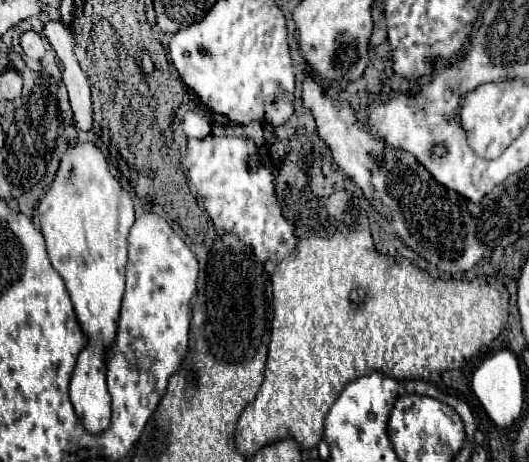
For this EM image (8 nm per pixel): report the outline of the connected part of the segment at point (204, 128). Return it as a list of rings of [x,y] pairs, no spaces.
[[[186,112],[186,118],[182,118],[182,130],[188,138],[204,138],[210,134],[210,124],[196,112]]]

